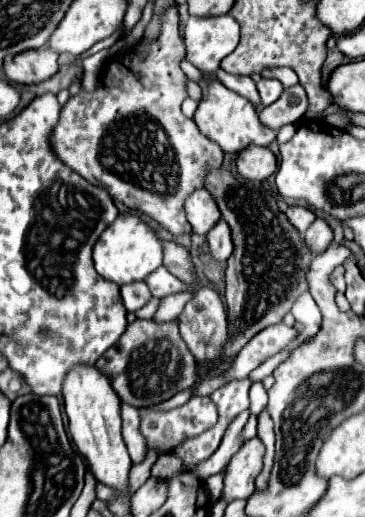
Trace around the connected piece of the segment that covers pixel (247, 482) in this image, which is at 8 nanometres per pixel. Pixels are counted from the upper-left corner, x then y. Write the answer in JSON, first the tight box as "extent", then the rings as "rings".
{"extent":[224,437,264,501],"rings":[[[258,437],[246,441],[240,447],[240,451],[230,459],[228,469],[224,471],[224,501],[248,499],[254,493],[254,481],[262,471],[262,457],[264,443]]]}

